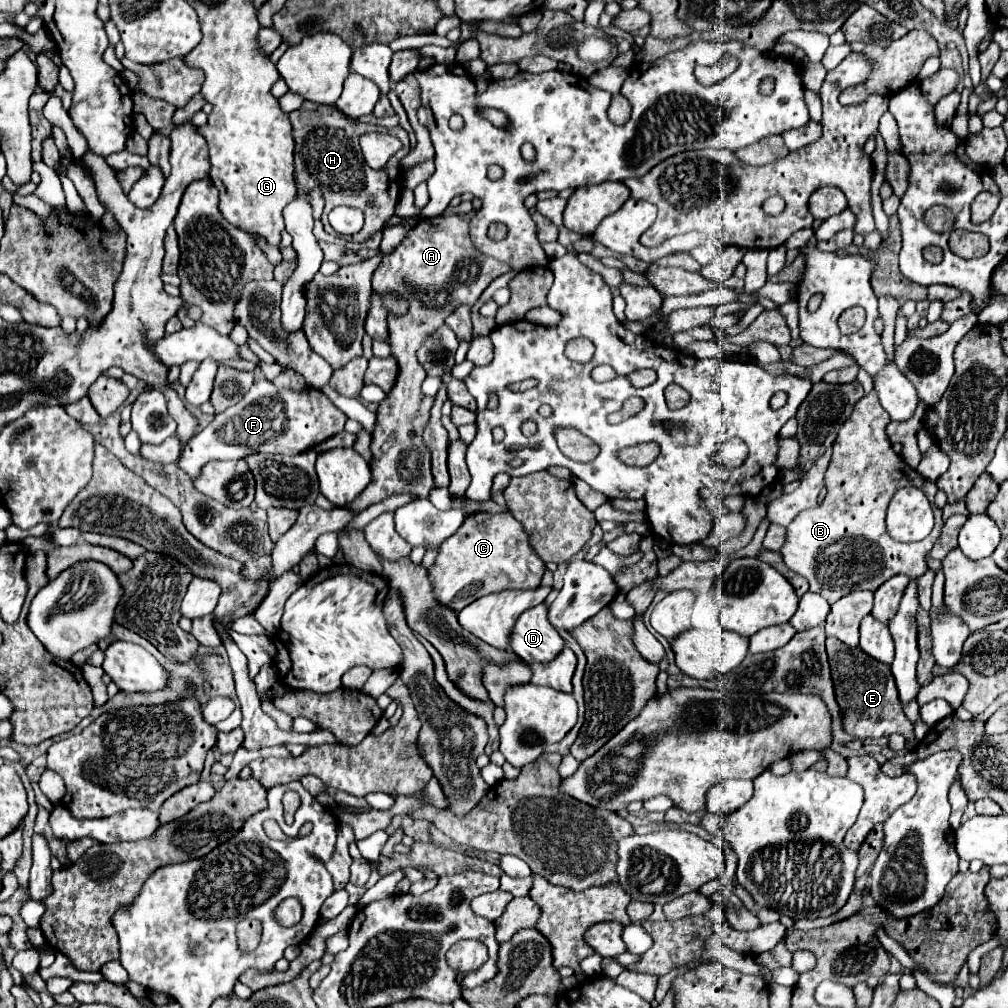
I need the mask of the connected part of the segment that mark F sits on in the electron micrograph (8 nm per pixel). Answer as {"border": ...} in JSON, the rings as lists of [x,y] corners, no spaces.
{"border":[[[255,381],[251,391],[235,407],[215,415],[215,419],[189,441],[177,465],[195,481],[201,467],[209,461],[237,461],[251,453],[297,455],[315,449],[319,443],[327,441],[327,437],[343,431],[345,421],[347,417],[319,389],[307,387],[303,391],[291,391],[277,389],[271,381]]]}

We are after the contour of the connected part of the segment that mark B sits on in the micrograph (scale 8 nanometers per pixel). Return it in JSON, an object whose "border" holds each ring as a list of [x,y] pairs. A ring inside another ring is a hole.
{"border":[[[875,389],[857,401],[851,417],[843,423],[833,443],[833,457],[825,471],[825,501],[797,515],[787,527],[787,541],[781,549],[785,565],[803,575],[809,581],[809,591],[823,595],[829,603],[839,601],[855,589],[875,591],[899,573],[917,579],[927,571],[925,557],[943,529],[941,509],[933,503],[937,485],[933,481],[925,483],[923,477],[891,449],[885,433],[889,421],[885,409],[879,405],[879,397],[875,397]],[[917,483],[921,483],[919,489],[923,489],[935,507],[935,529],[919,543],[897,543],[885,529],[887,505],[895,491]]]}

